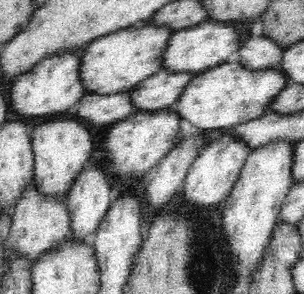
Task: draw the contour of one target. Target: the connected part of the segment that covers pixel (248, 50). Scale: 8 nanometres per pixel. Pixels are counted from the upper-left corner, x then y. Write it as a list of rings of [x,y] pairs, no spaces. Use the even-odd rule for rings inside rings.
[[[256,31],[238,50],[239,62],[249,68],[276,68],[282,61],[284,50],[280,42]]]

